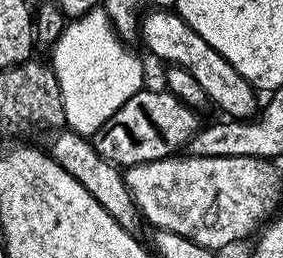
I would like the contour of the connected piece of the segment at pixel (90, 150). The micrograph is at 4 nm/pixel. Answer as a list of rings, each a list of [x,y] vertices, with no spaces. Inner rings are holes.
[[[63,129],[54,134],[53,149],[50,148],[50,157],[57,165],[63,167],[69,175],[77,182],[82,183],[87,188],[92,198],[124,230],[135,233],[138,232],[139,225],[143,223],[143,218],[137,209],[133,196],[130,194],[129,188],[126,186],[124,174],[120,168],[103,159],[94,149],[92,142],[82,134],[76,133],[70,129]]]

